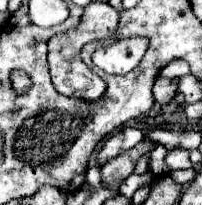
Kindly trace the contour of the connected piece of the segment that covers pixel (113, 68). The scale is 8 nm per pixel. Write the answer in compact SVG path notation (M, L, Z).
M143 37L117 40L117 43L113 43L113 45L99 47L93 53L93 63L99 69L103 69L105 73L125 75L139 65L145 49L147 49L147 41Z

